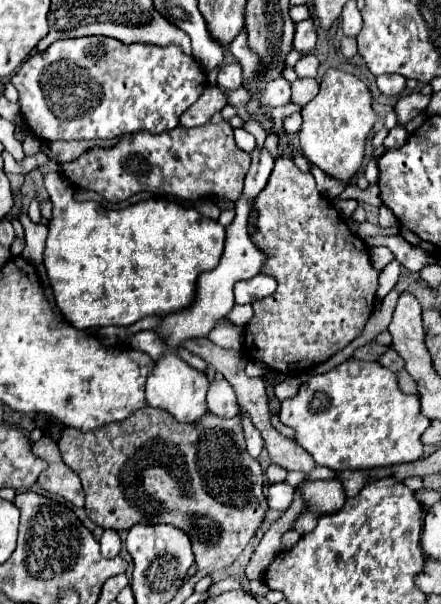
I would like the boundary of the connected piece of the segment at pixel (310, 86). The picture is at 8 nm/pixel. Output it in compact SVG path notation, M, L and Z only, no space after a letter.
M296 78L292 82L292 102L294 104L308 104L318 94L318 82L314 78Z

